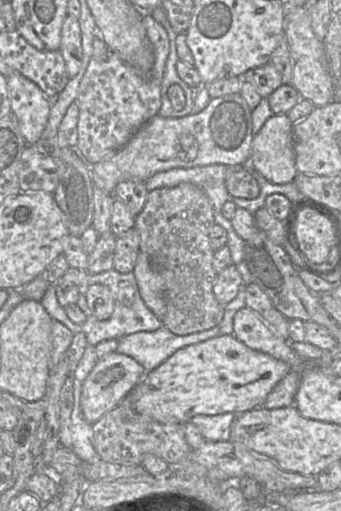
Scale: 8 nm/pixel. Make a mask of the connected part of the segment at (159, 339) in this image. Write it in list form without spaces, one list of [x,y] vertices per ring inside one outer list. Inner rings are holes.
[[[162,326],[155,331],[141,331],[120,337],[117,339],[116,351],[132,357],[149,372],[177,350],[219,335],[221,334],[217,326],[187,335],[174,334]]]

